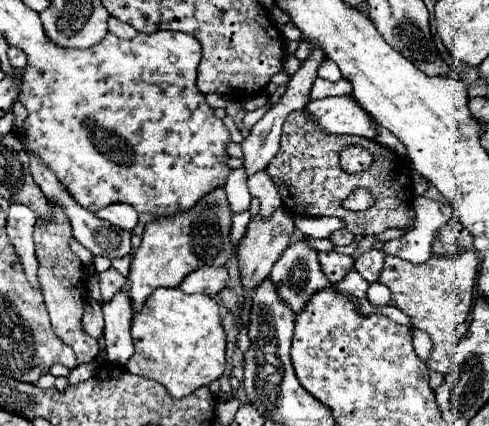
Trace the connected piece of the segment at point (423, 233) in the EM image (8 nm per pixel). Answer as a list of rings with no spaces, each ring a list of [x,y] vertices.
[[[423,196],[416,197],[412,206],[415,211],[412,230],[398,240],[386,242],[384,252],[418,264],[432,256],[434,238],[438,238],[438,230],[452,218],[453,208]]]

